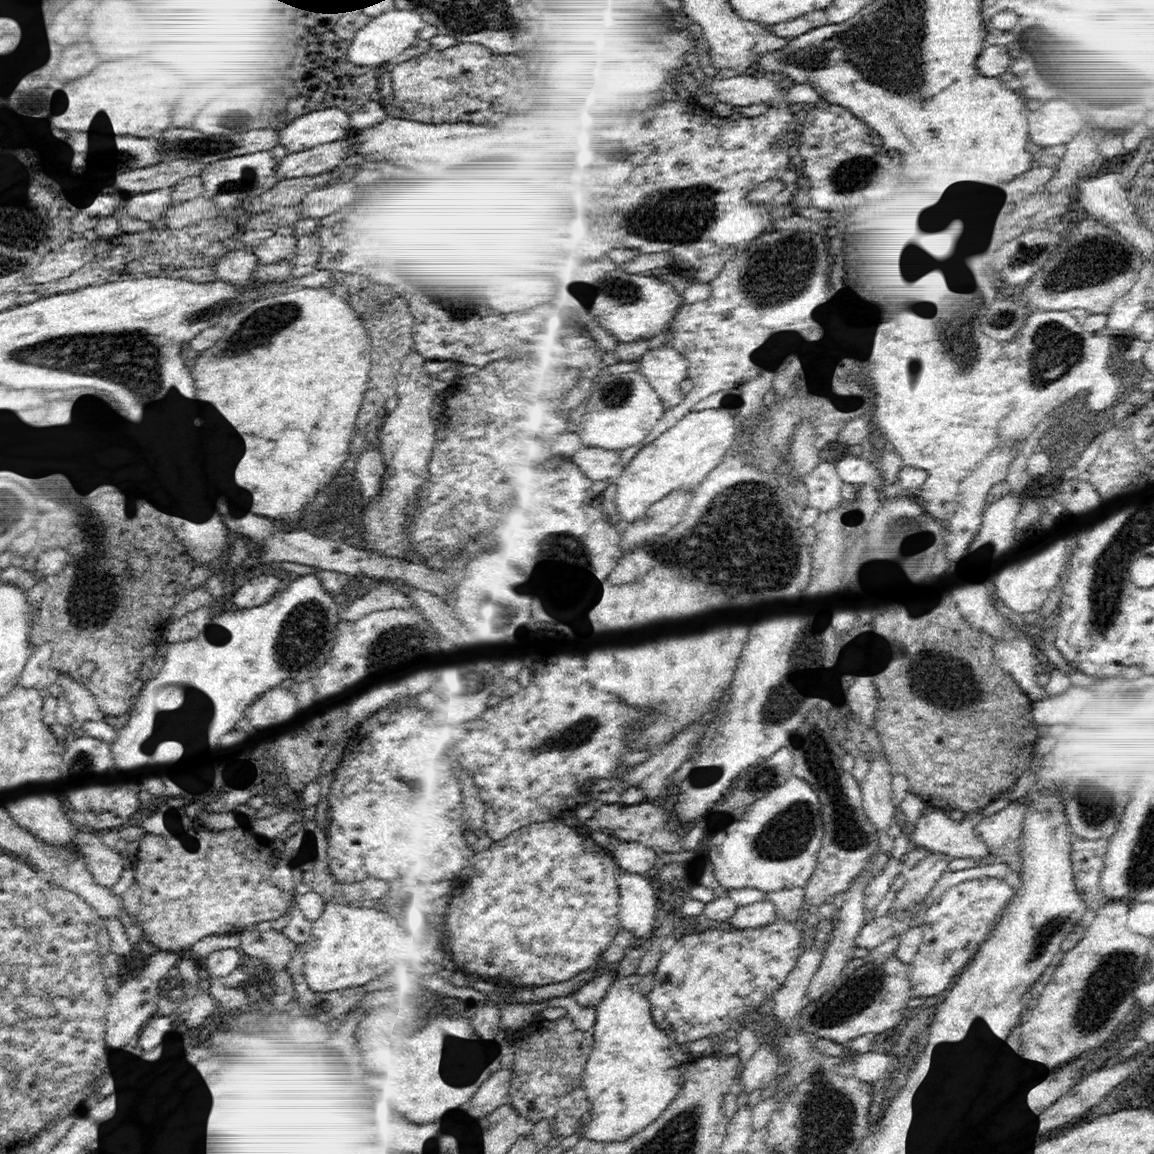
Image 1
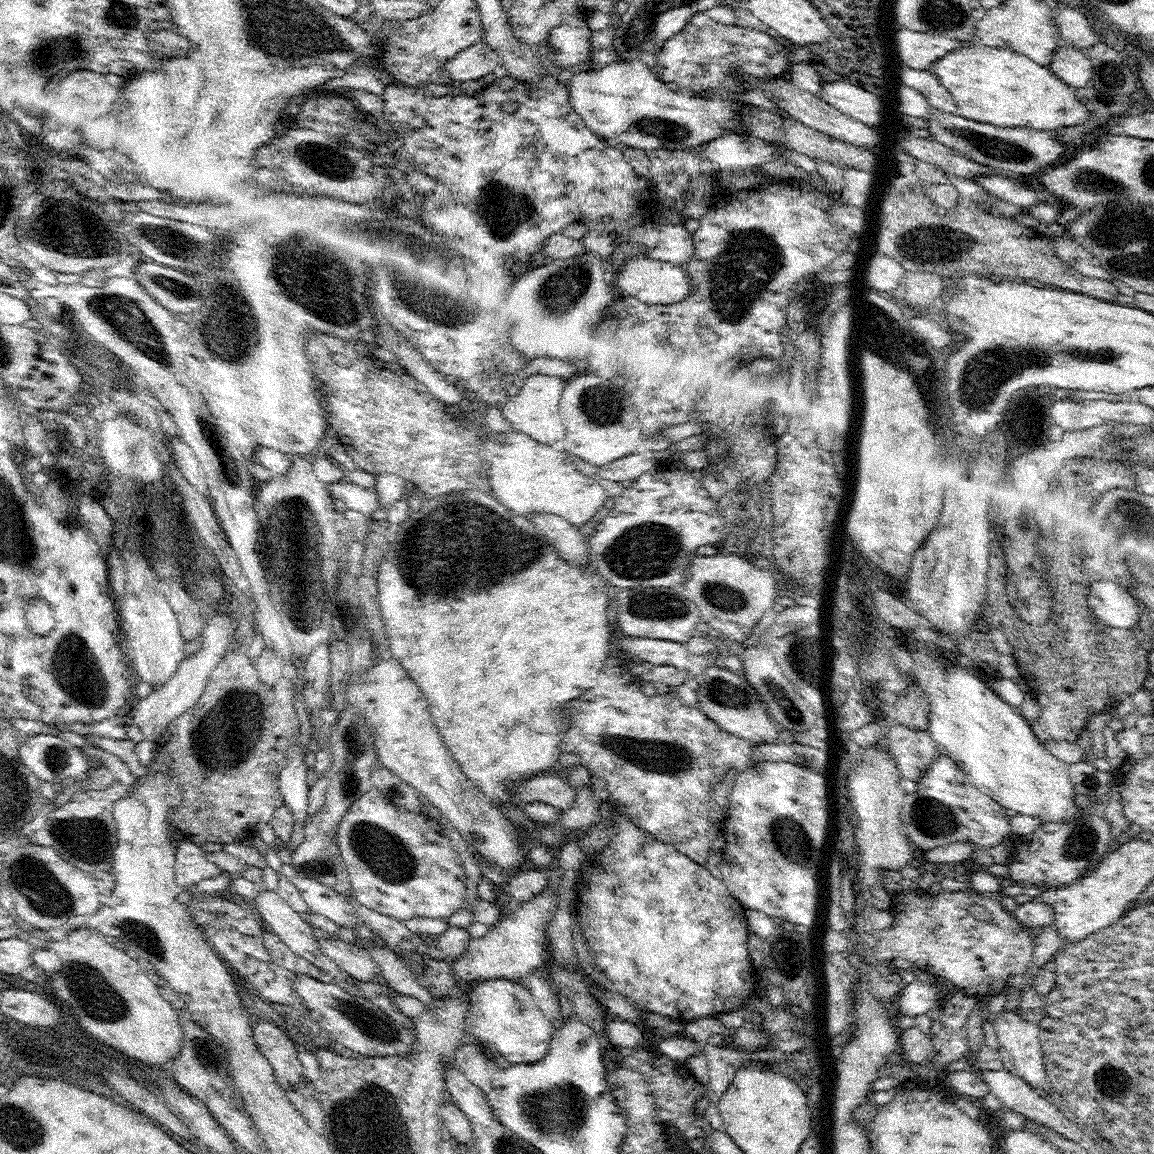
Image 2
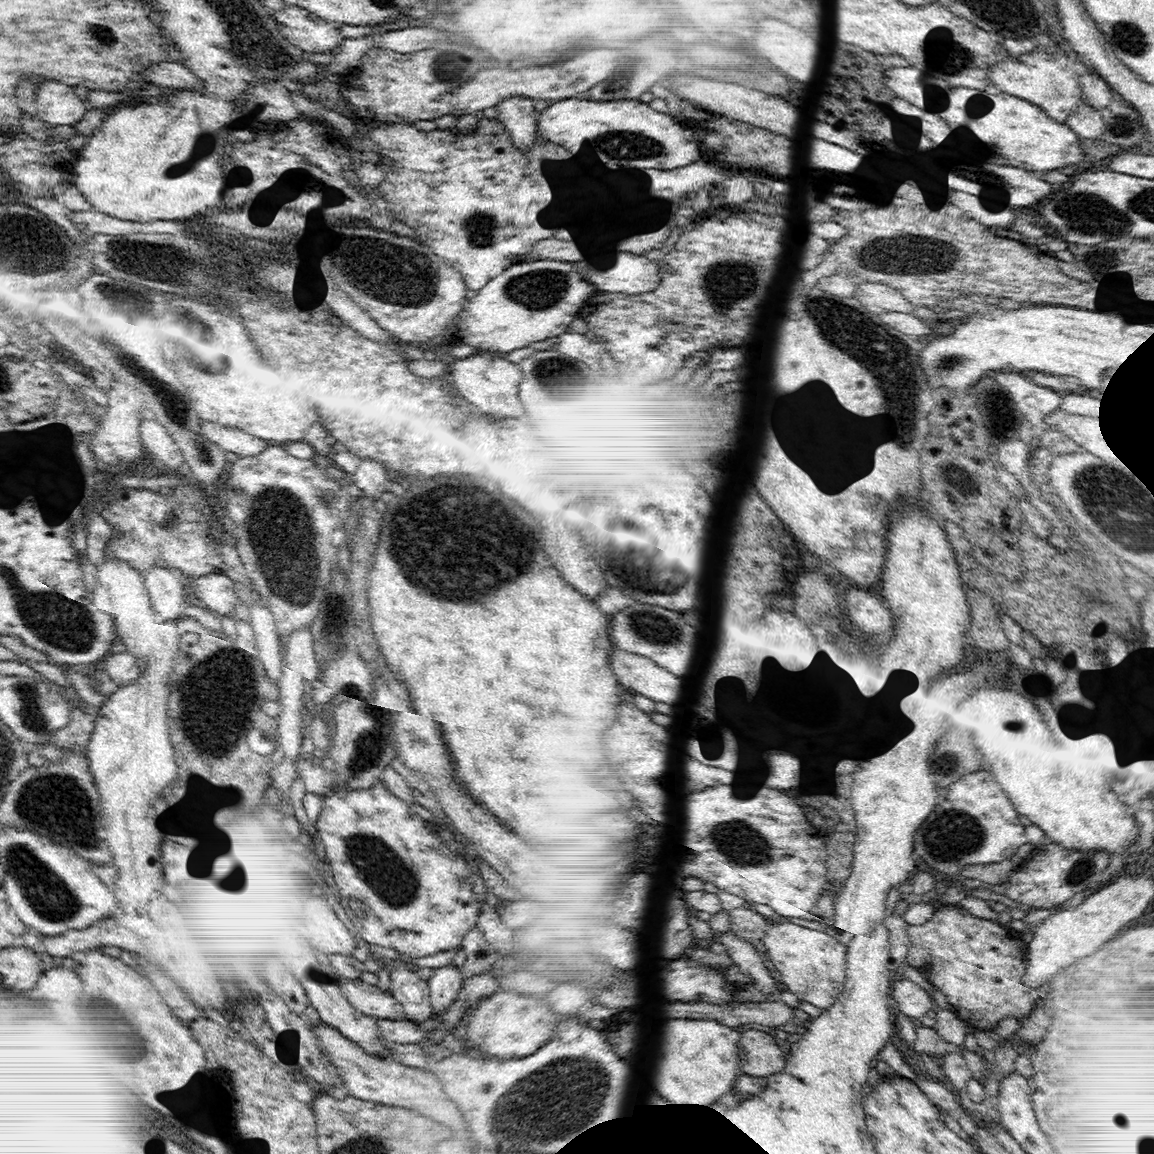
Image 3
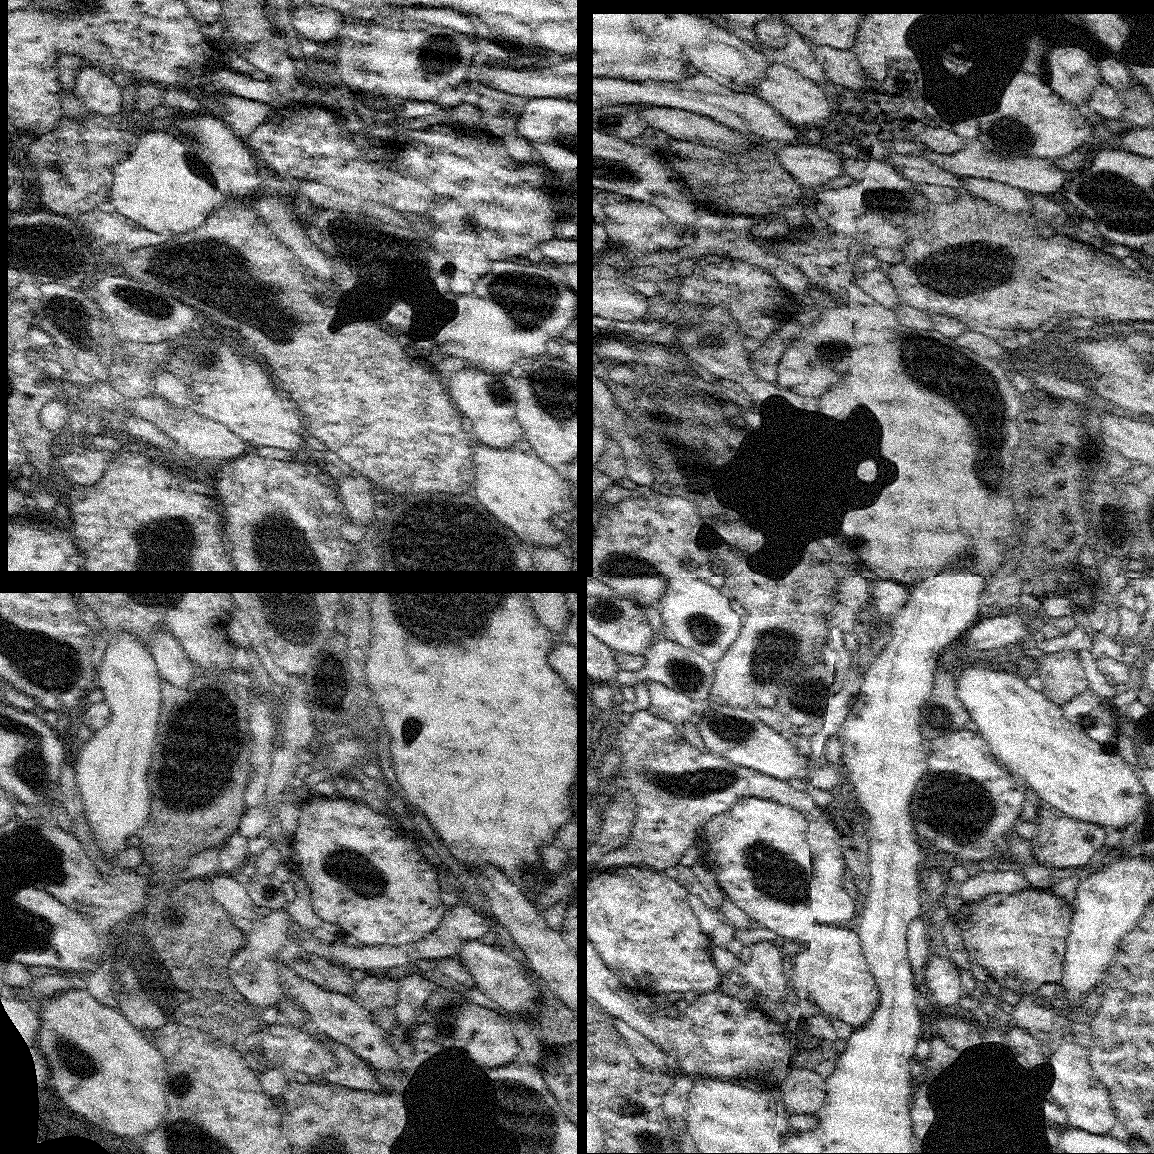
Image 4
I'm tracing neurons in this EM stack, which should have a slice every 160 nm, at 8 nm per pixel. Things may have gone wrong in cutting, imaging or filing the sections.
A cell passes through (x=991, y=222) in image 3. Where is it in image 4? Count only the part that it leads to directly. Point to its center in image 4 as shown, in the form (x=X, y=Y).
(x=998, y=194)

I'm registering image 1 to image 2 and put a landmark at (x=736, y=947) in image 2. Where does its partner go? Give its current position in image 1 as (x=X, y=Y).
(x=460, y=923)

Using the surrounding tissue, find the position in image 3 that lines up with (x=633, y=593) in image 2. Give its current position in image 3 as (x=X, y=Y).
(x=638, y=610)

